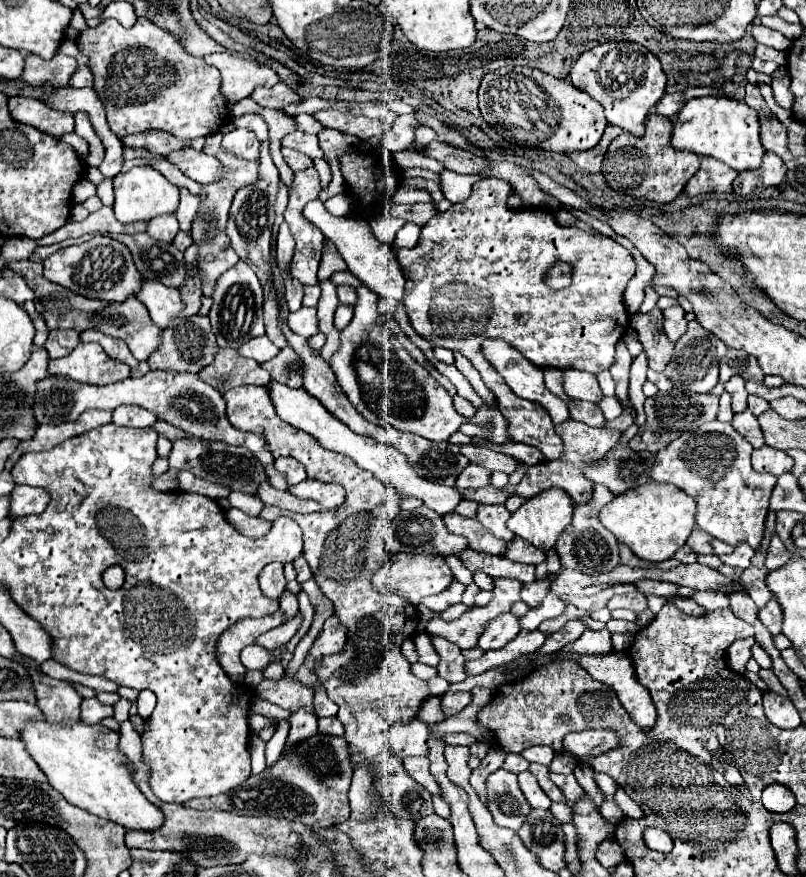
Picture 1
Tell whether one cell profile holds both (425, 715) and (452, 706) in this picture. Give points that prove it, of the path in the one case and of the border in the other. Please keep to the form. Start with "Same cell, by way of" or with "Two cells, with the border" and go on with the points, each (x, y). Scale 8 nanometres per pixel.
Two cells, with the border (441, 700), (441, 708), (443, 708), (443, 714), (446, 718)

